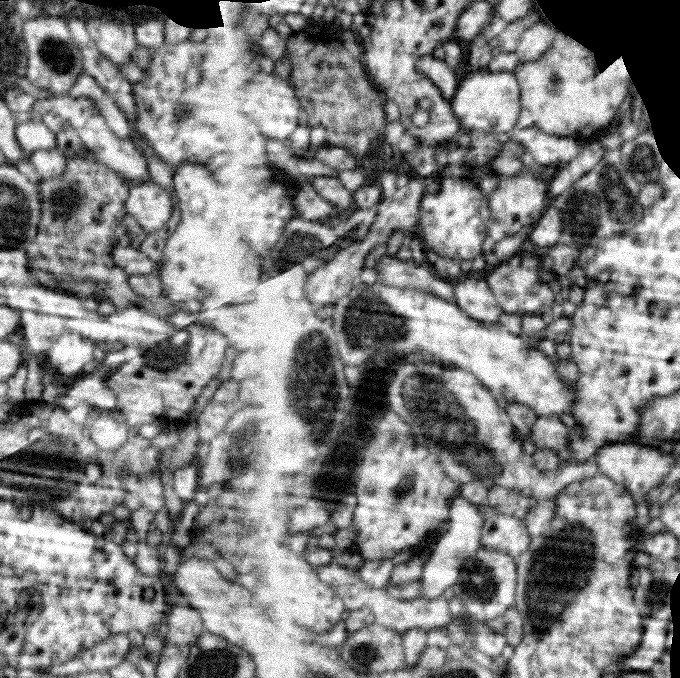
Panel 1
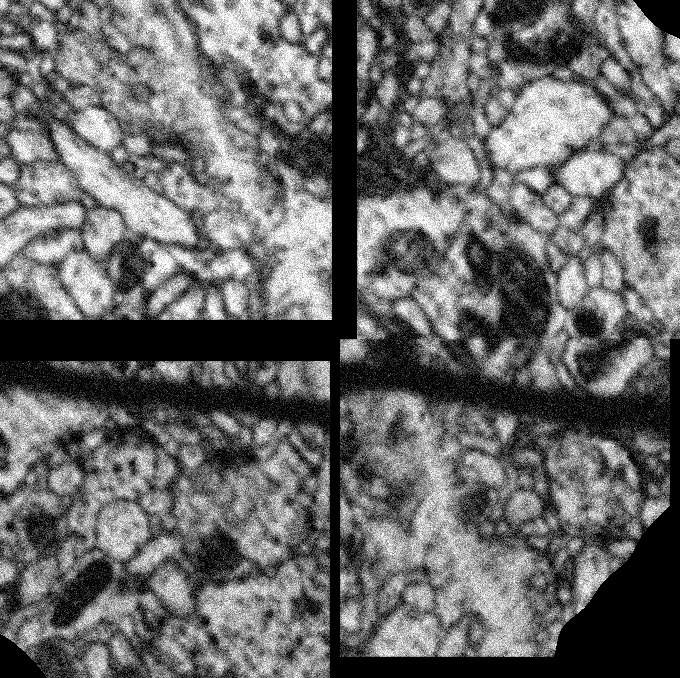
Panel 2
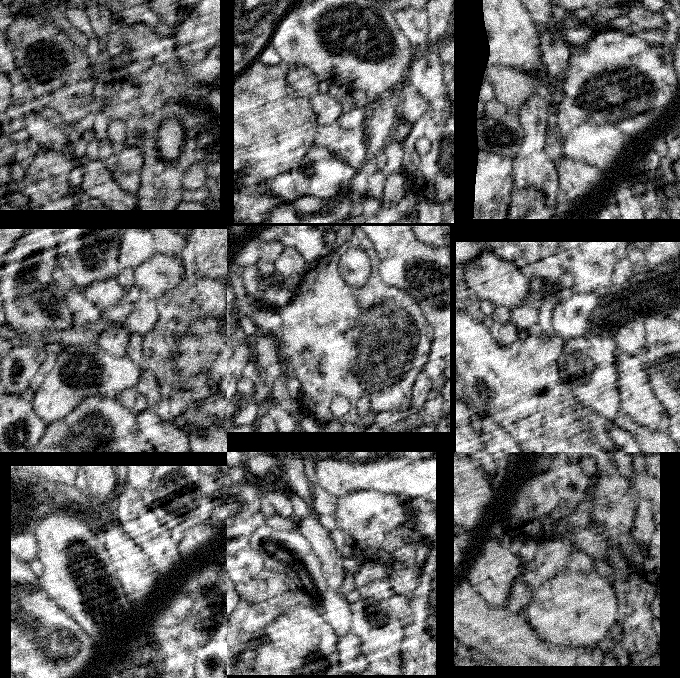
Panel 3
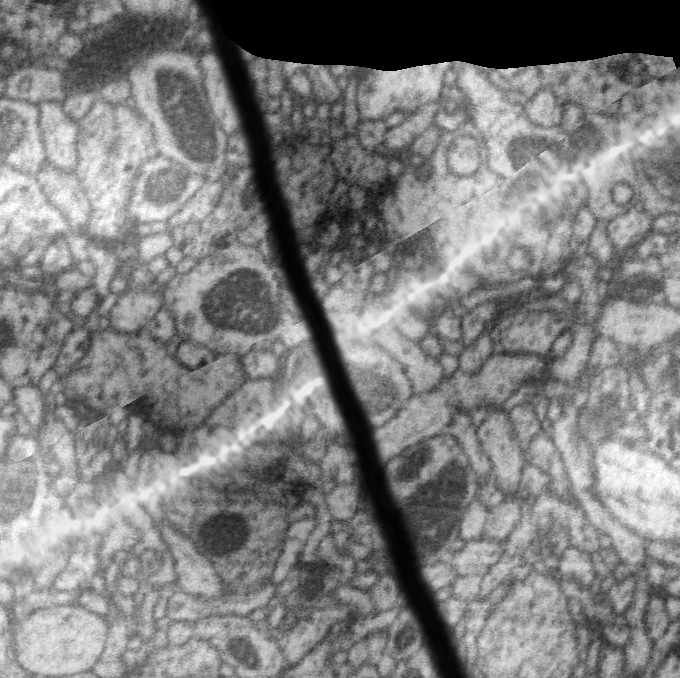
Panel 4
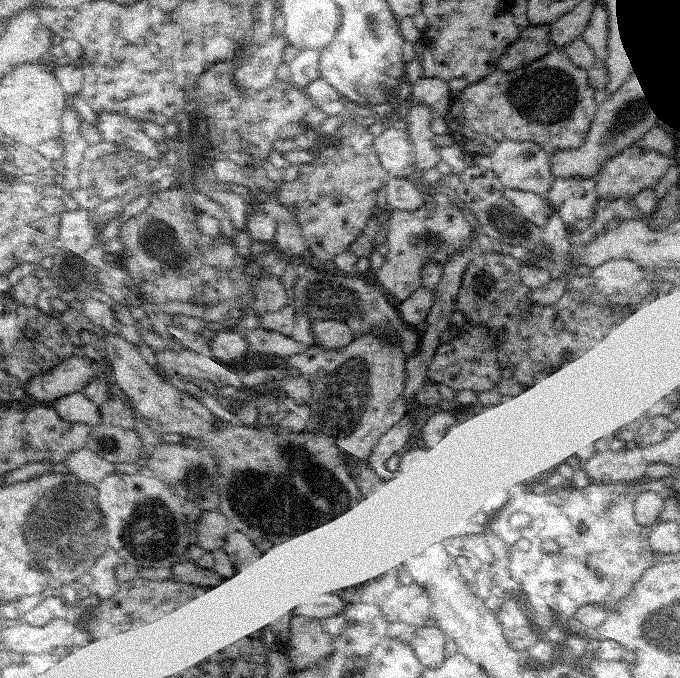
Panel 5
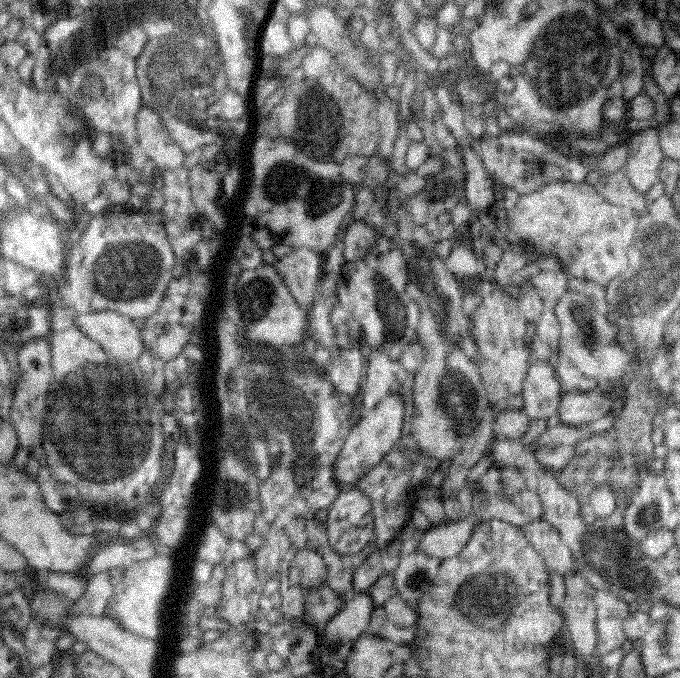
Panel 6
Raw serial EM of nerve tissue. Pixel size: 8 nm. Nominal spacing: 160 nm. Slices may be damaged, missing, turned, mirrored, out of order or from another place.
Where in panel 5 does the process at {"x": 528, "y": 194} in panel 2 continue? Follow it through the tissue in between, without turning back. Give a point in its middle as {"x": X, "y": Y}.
{"x": 319, "y": 606}

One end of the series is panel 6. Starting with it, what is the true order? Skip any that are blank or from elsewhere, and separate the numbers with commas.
6, 3, 4, 5, 2, 1

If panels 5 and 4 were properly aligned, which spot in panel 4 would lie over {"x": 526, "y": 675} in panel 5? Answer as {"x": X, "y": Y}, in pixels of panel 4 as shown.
{"x": 594, "y": 317}

